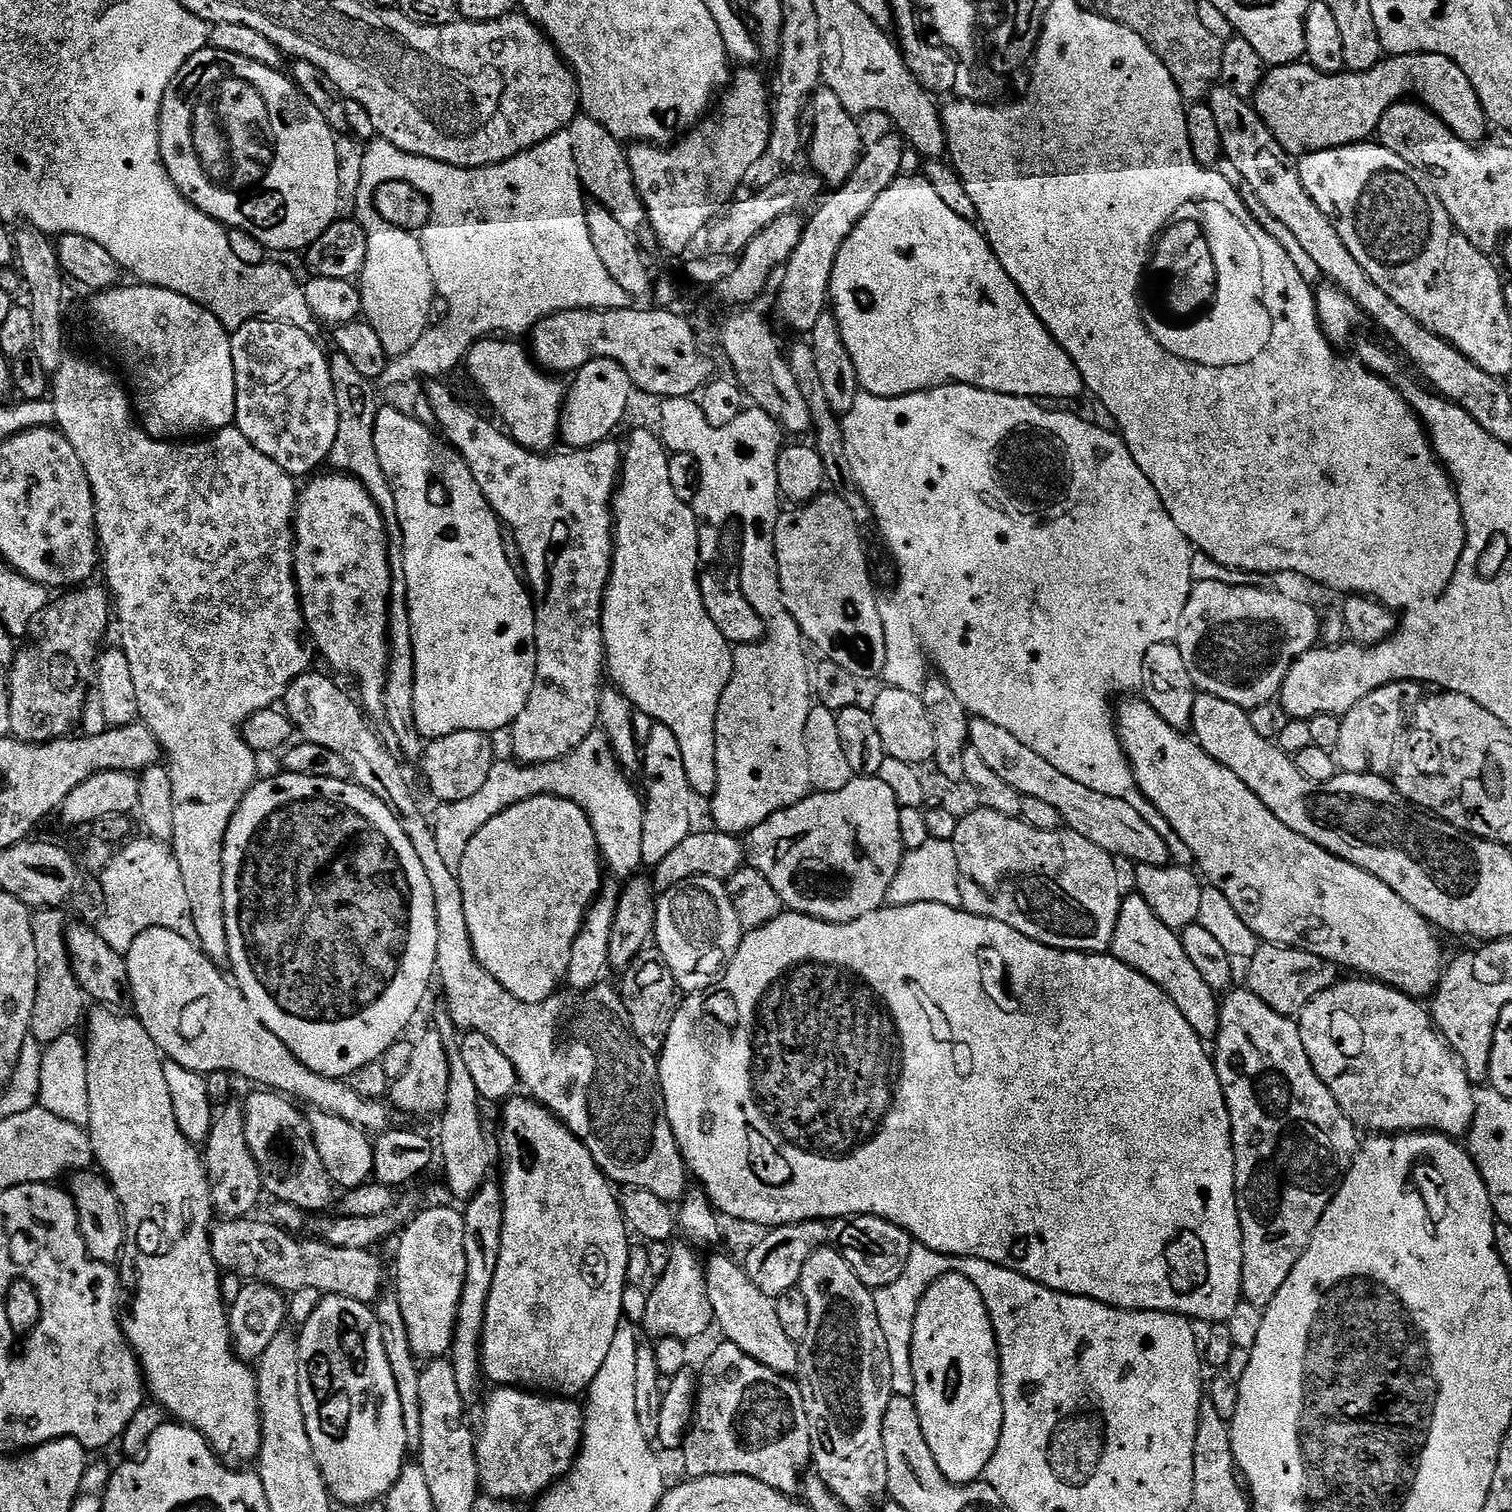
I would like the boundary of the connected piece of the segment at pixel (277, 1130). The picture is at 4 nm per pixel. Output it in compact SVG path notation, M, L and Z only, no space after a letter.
M256 1090L256 1093L253 1094L252 1097L249 1098L248 1101L243 1101L242 1104L243 1109L243 1120L244 1120L244 1134L245 1140L249 1146L249 1152L254 1156L254 1162L258 1170L260 1171L260 1177L262 1178L262 1182L264 1183L263 1191L265 1193L268 1192L272 1196L277 1196L278 1199L281 1200L284 1204L293 1204L296 1208L305 1208L308 1212L320 1212L324 1207L327 1206L328 1203L332 1200L332 1191L334 1191L334 1185L331 1180L329 1180L328 1175L326 1174L326 1170L322 1166L322 1160L318 1158L318 1152L316 1150L316 1144L312 1141L312 1134L308 1131L308 1122L305 1118L305 1115L301 1111L299 1107L291 1099L285 1098L283 1095L277 1094L271 1090Z

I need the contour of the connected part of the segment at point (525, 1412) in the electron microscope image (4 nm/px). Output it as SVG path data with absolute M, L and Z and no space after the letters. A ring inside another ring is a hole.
M497 1387L484 1404L484 1417L480 1432L475 1437L476 1466L480 1473L480 1486L494 1500L509 1502L531 1501L548 1491L553 1484L568 1475L580 1449L582 1439L582 1408L568 1398L553 1398L531 1390Z

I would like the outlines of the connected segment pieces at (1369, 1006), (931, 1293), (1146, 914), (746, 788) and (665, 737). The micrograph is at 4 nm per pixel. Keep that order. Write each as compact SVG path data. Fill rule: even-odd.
M1348 978L1343 982L1337 982L1332 987L1317 993L1315 997L1298 1015L1298 1029L1301 1046L1305 1050L1309 1064L1312 1065L1316 1077L1328 1089L1337 1107L1344 1112L1344 1117L1357 1129L1363 1130L1368 1134L1399 1134L1401 1132L1440 1132L1444 1136L1460 1138L1469 1131L1470 1121L1469 1112L1471 1104L1469 1103L1468 1089L1471 1088L1473 1081L1470 1079L1465 1067L1454 1055L1451 1048L1441 1038L1436 1031L1429 1013L1419 1008L1417 1001L1413 997L1404 995L1397 988L1390 988L1386 984L1381 984L1367 978Z
M951 1272L940 1276L926 1290L916 1308L912 1331L912 1389L922 1434L938 1470L951 1484L971 1484L988 1471L988 1463L1000 1441L1002 1398L1000 1397L1000 1351L982 1294L970 1278Z
M1139 893L1130 894L1120 903L1116 922L1112 928L1110 954L1159 987L1187 1020L1190 1028L1195 1030L1201 1041L1213 1041L1219 1032L1220 1005L1219 1001L1215 1000L1217 997L1214 991L1204 982L1200 972L1186 956L1179 935L1153 914L1149 904Z
M768 618L764 621L764 638L759 644L741 644L735 649L732 658L732 676L728 680L728 685L724 688L724 693L720 698L720 705L716 711L716 793L710 798L712 804L712 820L715 831L729 834L747 833L749 830L757 828L764 820L769 820L775 812L781 812L783 808L788 808L803 800L809 795L812 783L810 782L810 770L804 757L804 727L806 718L814 707L814 695L807 680L807 668L809 657L804 657L804 646L806 639L800 632L798 622L792 623L792 628L780 628L775 619Z
M653 723L648 732L648 741L642 744L642 768L644 764L644 804L642 831L642 864L655 866L662 858L672 854L674 846L692 835L692 800L694 793L690 786L690 778L686 778L686 766L682 766L682 749L678 746L678 738L670 734L664 724Z

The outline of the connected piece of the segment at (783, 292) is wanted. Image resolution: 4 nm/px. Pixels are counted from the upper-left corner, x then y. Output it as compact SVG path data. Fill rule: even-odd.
M899 134L884 136L869 148L867 145L848 181L829 191L832 193L829 196L827 193L819 201L818 207L811 213L813 216L807 217L802 238L787 264L783 265L784 281L780 284L780 316L794 331L811 333L819 316L825 312L830 300L828 287L838 250L842 250L846 238L850 238L854 226L858 226L866 210L874 206L878 194L882 194L882 190L889 188L901 175L904 148L906 141Z

